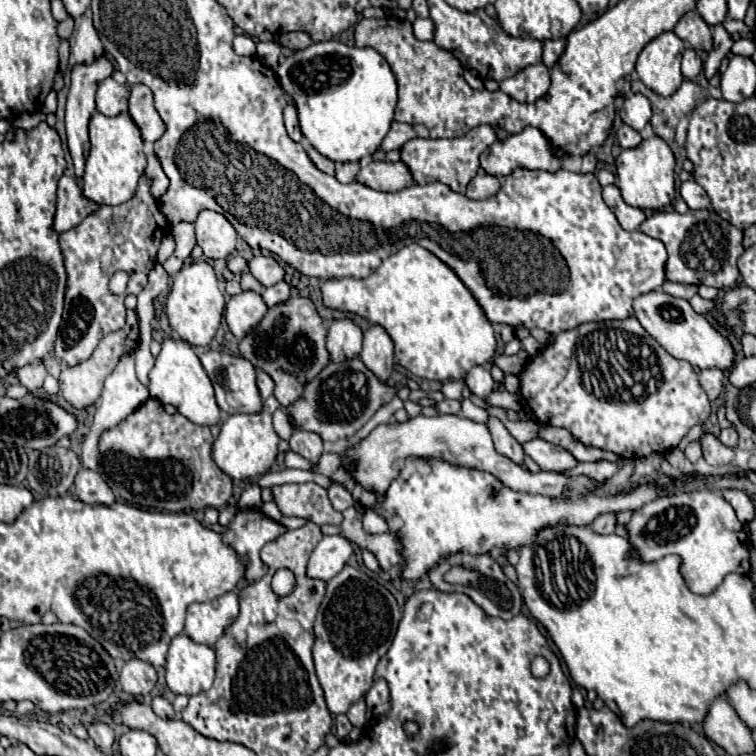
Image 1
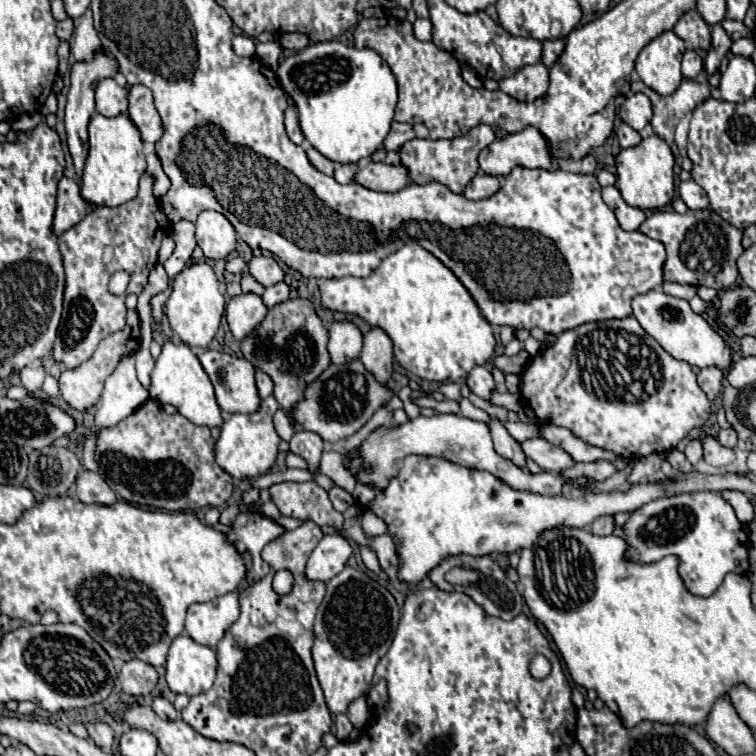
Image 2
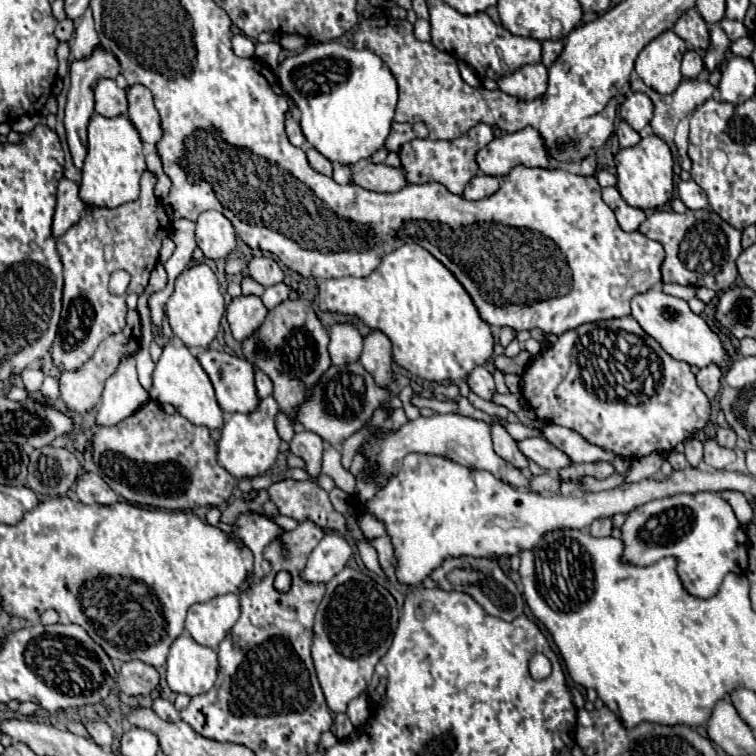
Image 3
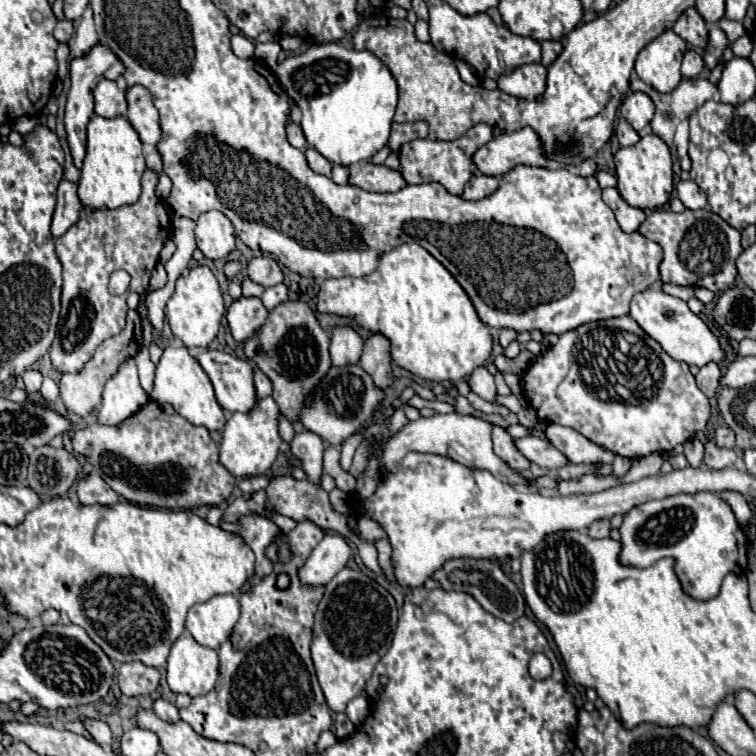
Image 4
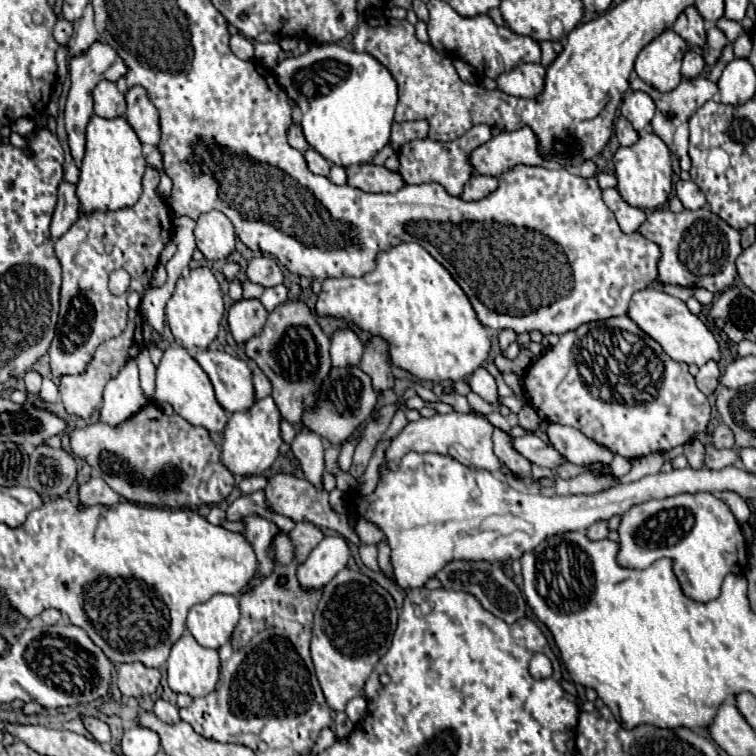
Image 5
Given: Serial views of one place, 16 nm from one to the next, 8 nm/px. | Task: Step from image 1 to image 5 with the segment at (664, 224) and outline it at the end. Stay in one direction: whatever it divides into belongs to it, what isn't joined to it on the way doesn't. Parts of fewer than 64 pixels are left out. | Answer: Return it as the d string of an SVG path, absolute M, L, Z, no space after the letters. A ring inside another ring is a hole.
M658 208L648 214L638 232L660 246L662 258L658 262L658 280L662 284L678 284L688 288L706 288L714 294L724 292L736 278L736 258L742 252L740 232L728 226L710 208L682 210L678 214Z

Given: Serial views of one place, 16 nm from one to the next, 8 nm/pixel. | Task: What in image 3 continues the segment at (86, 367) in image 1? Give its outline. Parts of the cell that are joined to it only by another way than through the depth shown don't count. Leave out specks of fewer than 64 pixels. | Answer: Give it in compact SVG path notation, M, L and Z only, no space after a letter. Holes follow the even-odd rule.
M128 310L128 322L126 322L122 332L118 332L116 336L108 336L108 340L102 340L100 346L96 348L92 360L88 360L88 364L84 364L84 368L80 368L80 372L64 372L60 376L60 396L66 402L68 410L86 416L94 406L98 406L106 380L116 372L118 364L126 356L132 356L138 350L138 342L142 340L138 326L140 326L138 312L136 310Z

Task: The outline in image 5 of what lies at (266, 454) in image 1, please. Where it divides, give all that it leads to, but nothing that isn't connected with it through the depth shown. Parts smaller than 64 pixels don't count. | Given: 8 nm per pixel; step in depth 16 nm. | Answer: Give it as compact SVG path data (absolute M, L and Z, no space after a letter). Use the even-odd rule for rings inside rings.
M270 396L256 400L248 410L234 412L224 430L222 442L222 462L232 474L254 476L264 474L278 458L278 448L284 442L280 432L280 412Z

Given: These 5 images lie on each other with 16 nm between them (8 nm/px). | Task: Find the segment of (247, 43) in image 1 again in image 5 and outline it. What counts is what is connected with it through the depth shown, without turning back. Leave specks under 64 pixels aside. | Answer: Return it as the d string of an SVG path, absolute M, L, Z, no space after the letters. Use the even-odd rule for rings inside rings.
M236 34L236 36L230 38L230 48L242 60L252 60L254 58L254 46L252 46L252 42L248 38L244 38L242 34Z

